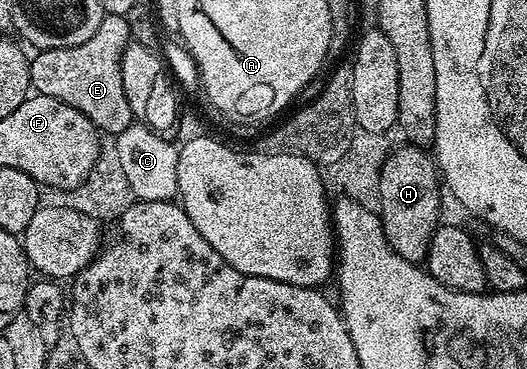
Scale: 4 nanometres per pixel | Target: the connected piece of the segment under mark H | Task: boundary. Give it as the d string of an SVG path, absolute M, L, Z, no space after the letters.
M394 146L382 167L378 187L379 214L391 249L399 253L399 257L421 265L428 260L429 246L439 226L437 218L441 215L443 183L434 156L426 148L404 146Z

